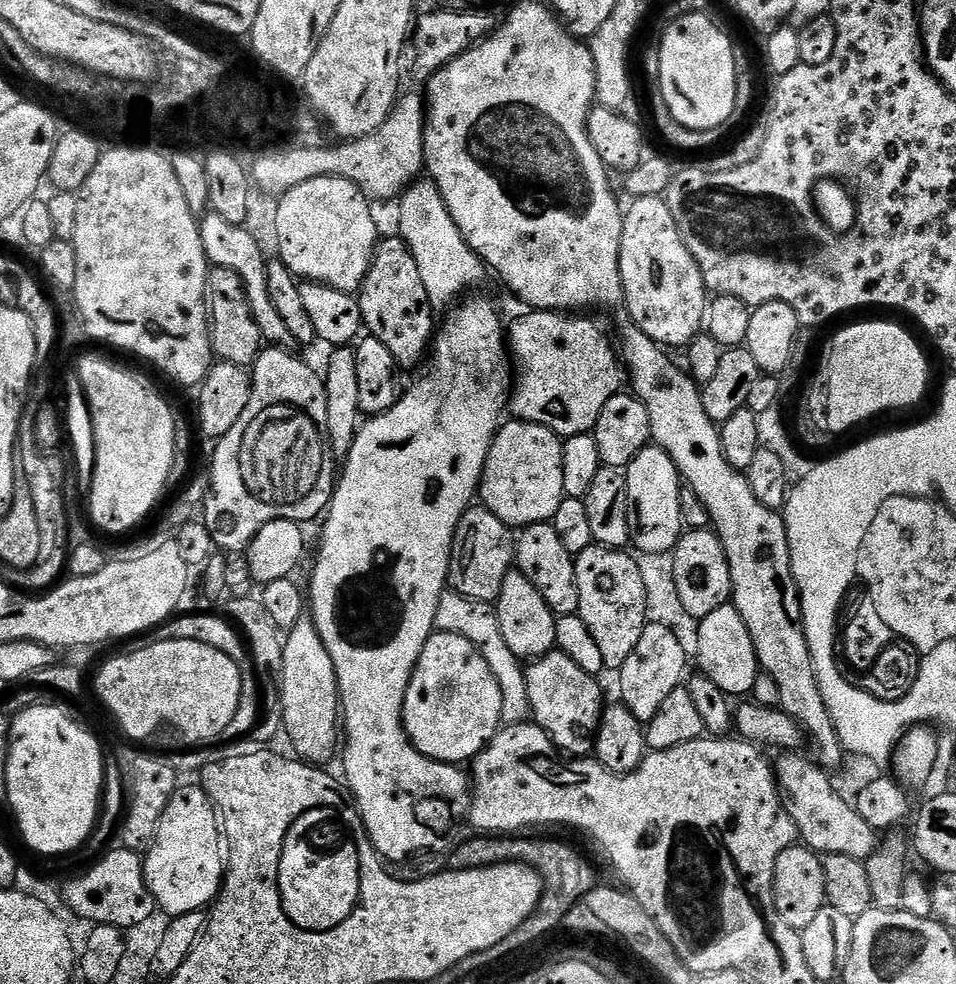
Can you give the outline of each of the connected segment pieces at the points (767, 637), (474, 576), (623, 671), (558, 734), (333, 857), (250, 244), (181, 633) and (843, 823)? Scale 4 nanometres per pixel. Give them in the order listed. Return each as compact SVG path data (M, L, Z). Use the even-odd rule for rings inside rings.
M624 322L620 328L620 340L622 360L626 365L626 376L630 381L631 391L645 404L650 414L650 430L655 447L670 454L674 466L680 471L681 481L701 500L711 520L711 531L715 532L716 537L722 542L722 550L730 566L731 603L735 604L738 614L742 614L746 630L750 630L750 638L754 642L754 650L762 672L774 678L774 683L778 686L781 699L779 709L790 714L790 718L794 718L804 727L804 735L810 741L810 748L816 751L815 759L825 769L833 770L832 768L838 767L846 759L846 753L830 718L830 710L822 698L810 646L806 642L804 619L800 609L800 591L796 589L796 580L792 577L790 546L786 538L783 515L758 502L750 488L747 475L730 466L730 462L726 462L726 454L722 454L719 427L702 407L701 385L697 384L681 365L680 369L661 345L655 344L650 337L642 334L642 330L638 330L636 324Z
M469 507L462 522L458 522L452 543L452 557L448 567L451 591L467 599L492 604L502 590L502 578L513 571L515 559L516 536L513 529L503 524L489 508Z
M647 624L642 630L642 638L638 638L638 646L634 646L634 651L630 654L630 658L626 658L626 662L622 662L622 666L618 670L618 676L620 676L620 696L619 699L622 701L625 708L630 710L630 714L634 714L634 718L638 718L642 722L647 722L654 718L654 714L658 714L658 706L662 706L663 700L669 696L669 694L675 690L675 688L681 687L685 683L686 675L684 671L687 670L688 664L690 664L690 658L687 656L685 651L682 650L681 643L678 642L678 638L674 636L674 630L667 628L664 625Z
M559 650L540 656L524 668L529 695L531 719L551 738L561 753L572 758L584 758L595 749L596 732L600 729L600 715L606 707L600 680L586 674Z
M328 807L307 808L298 819L291 824L287 832L286 842L280 848L279 858L279 892L280 904L283 912L299 929L306 929L308 932L325 932L341 925L356 909L357 902L360 900L361 892L361 863L355 843L348 842L330 852L320 852L310 846L306 836L324 824L335 820L337 811Z
M209 211L207 215L199 221L200 237L204 253L208 255L209 265L234 270L238 278L244 284L246 298L250 302L250 314L254 314L254 322L258 325L261 337L269 345L286 348L289 350L297 347L294 334L286 330L286 322L278 315L278 309L274 306L274 301L270 299L270 290L268 289L268 260L264 252L260 249L260 244L256 241L256 236L242 224L226 222L218 213Z
M188 612L185 616L180 615L173 615L151 631L141 632L139 636L135 637L135 647L145 648L154 642L166 642L167 640L185 640L186 642L202 642L214 650L222 650L222 654L226 654L226 658L230 658L236 663L242 678L242 694L238 698L238 710L234 710L234 719L226 726L223 739L228 742L236 742L239 741L239 736L247 737L256 727L256 723L259 722L262 715L262 685L260 677L256 674L252 656L248 652L248 646L240 634L240 629L223 615L215 616L212 612Z
M784 754L781 757L774 764L776 783L783 799L788 803L787 810L792 821L796 823L799 839L813 852L824 856L846 854L850 858L863 861L873 856L878 847L877 829L862 822L862 814L858 814L849 801L847 804L840 797L839 790L828 777L831 775L819 763L811 759L803 760L803 755Z

